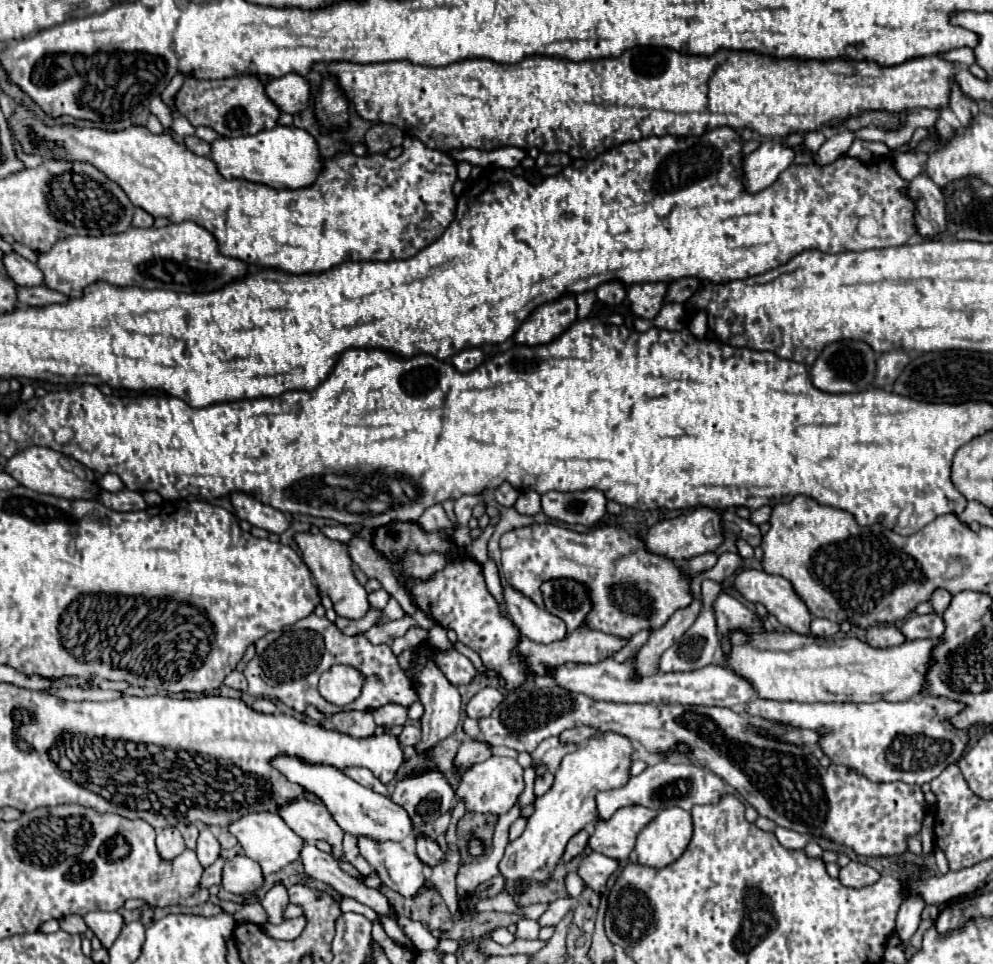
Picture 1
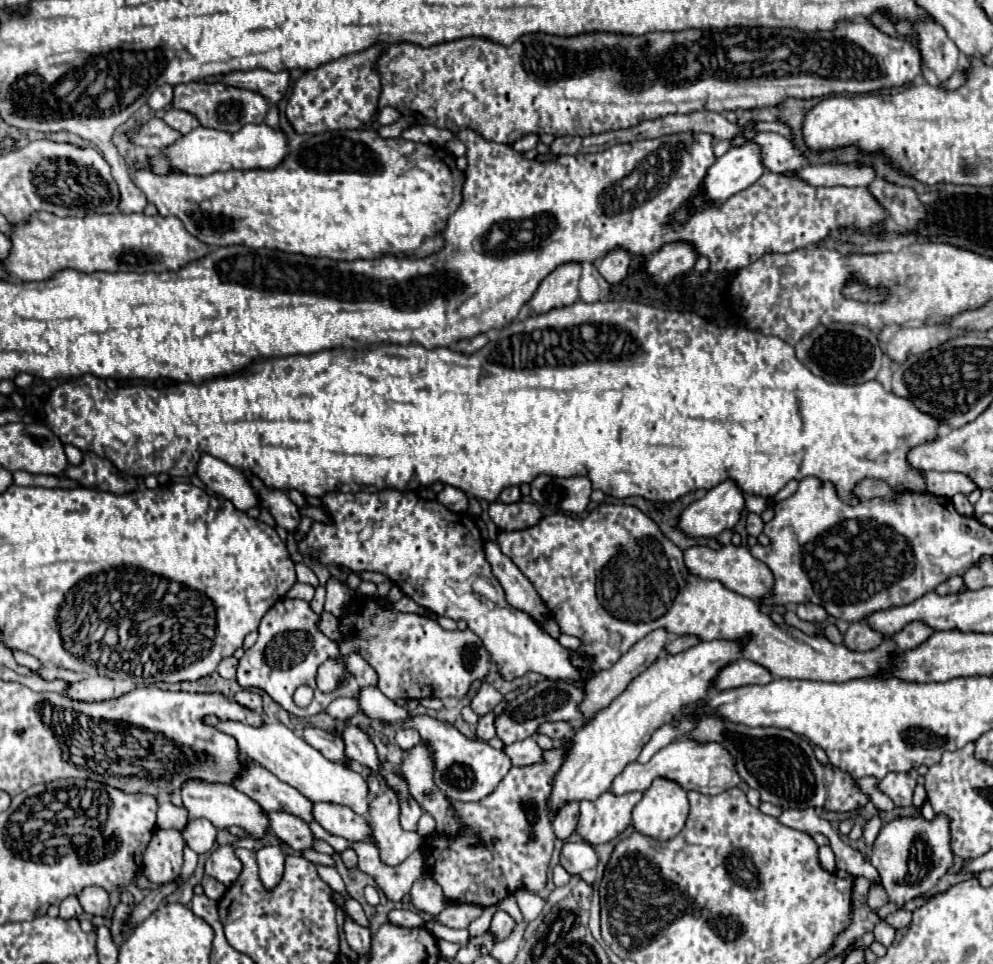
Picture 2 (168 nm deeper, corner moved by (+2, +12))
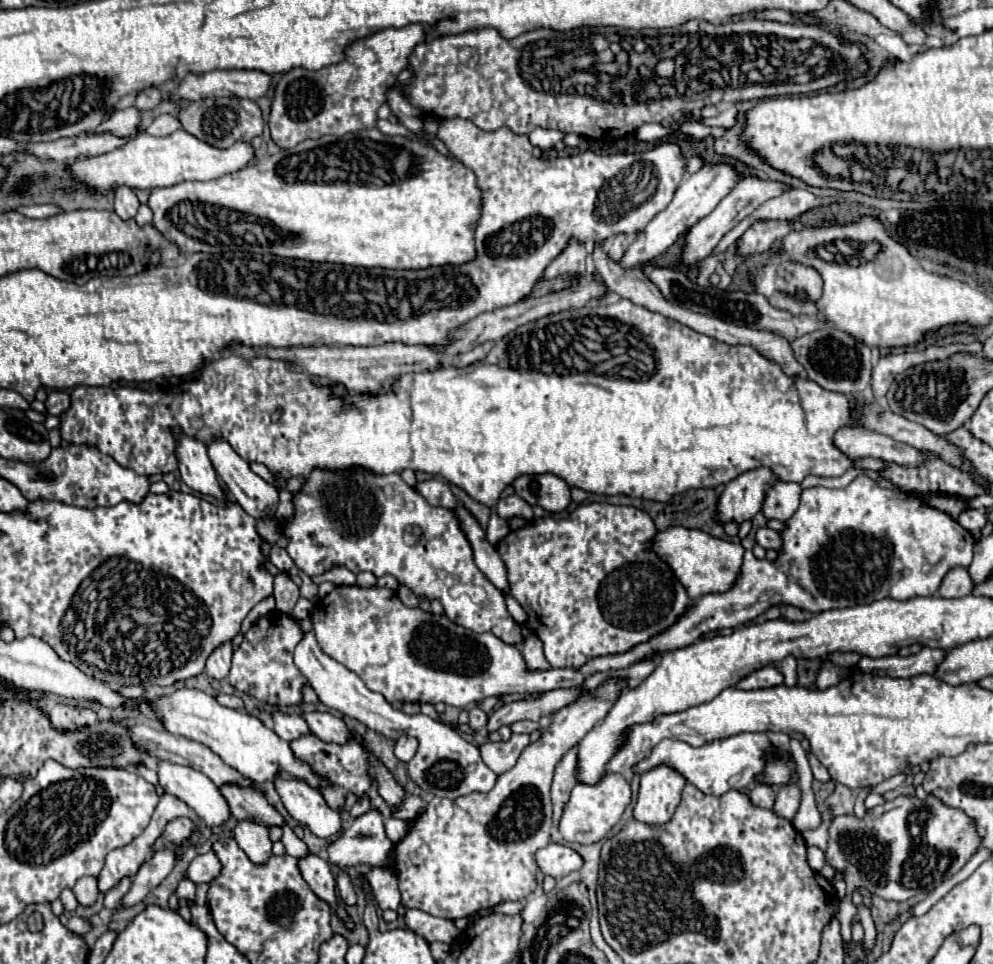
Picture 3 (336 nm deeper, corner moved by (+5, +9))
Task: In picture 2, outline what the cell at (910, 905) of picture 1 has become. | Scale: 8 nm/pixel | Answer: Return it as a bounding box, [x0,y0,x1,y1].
[870,815,954,905]

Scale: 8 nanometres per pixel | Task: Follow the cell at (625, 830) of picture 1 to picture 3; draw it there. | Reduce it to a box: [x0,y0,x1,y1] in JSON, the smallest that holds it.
[559,772,631,844]

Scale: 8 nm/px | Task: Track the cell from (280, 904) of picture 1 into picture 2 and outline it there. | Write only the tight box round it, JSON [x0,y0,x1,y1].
[256,845,284,889]

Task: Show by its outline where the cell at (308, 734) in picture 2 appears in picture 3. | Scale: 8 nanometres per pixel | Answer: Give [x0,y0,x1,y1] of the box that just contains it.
[273,712,311,742]

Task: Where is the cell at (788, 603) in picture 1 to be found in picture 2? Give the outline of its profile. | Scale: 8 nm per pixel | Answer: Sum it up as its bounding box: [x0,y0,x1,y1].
[684,543,774,599]

